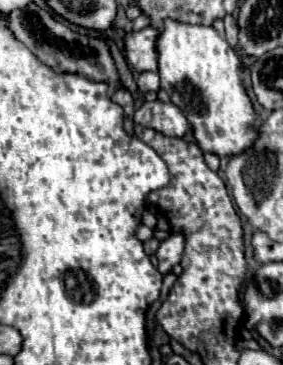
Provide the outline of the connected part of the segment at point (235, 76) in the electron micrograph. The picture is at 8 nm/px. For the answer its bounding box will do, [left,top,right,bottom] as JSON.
[157,18,255,158]

